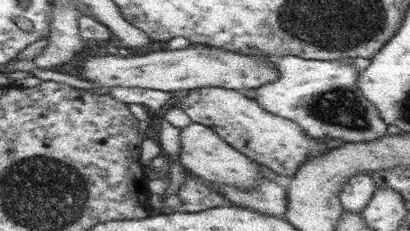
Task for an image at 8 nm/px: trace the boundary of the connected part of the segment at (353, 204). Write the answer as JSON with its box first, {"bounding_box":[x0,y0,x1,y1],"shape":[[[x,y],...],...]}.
{"bounding_box":[339,173,377,213],"shape":[[[362,173],[346,180],[342,192],[339,193],[339,200],[346,211],[361,213],[376,191],[377,187],[372,177]]]}

